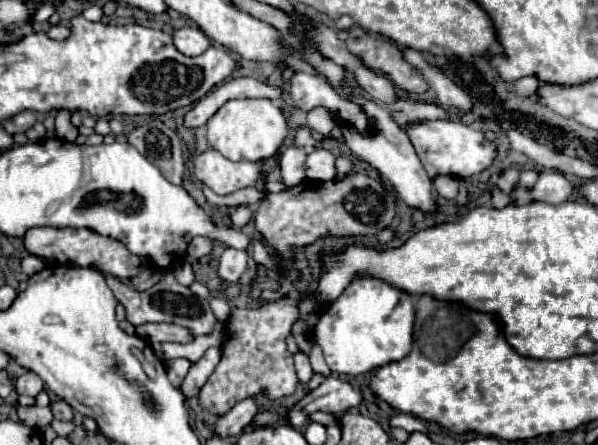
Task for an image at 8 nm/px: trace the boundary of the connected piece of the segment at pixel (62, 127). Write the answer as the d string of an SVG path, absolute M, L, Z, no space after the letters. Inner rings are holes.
M59 110L55 118L55 134L67 142L75 142L77 128L71 124L71 114L67 110Z

